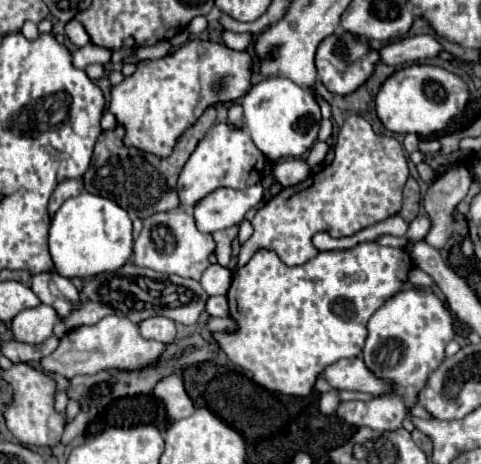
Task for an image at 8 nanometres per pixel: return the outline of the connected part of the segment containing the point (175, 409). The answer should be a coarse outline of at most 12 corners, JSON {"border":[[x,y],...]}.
{"border":[[180,375],[158,383],[154,395],[164,401],[170,419],[194,413]]}

